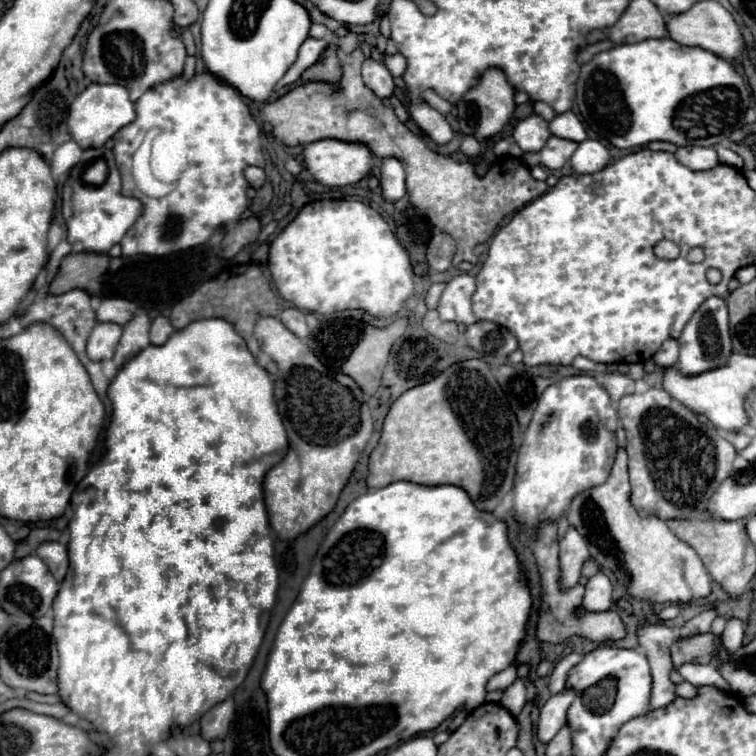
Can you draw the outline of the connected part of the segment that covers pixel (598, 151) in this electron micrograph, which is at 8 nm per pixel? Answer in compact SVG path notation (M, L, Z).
M598 140L580 142L578 150L572 156L572 168L576 174L594 174L606 168L612 162L610 150Z

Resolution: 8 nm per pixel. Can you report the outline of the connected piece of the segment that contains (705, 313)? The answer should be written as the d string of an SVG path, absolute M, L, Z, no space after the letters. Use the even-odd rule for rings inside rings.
M710 296L706 302L702 302L700 308L694 312L694 316L684 326L678 342L680 342L678 368L684 374L700 374L700 372L722 366L726 362L726 358L732 354L732 344L730 344L730 334L728 334L726 300L720 296Z

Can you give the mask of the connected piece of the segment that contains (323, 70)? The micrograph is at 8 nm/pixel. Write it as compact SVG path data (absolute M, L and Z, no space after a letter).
M328 48L324 52L324 56L302 74L302 82L340 84L340 80L342 80L342 64L340 64L338 52L334 48Z

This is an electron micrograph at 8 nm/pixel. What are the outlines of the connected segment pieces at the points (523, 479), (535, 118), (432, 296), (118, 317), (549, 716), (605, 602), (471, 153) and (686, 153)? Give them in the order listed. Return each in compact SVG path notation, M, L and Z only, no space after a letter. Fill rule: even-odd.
M586 374L562 378L544 390L518 452L514 516L522 524L536 526L542 520L558 520L578 492L608 478L618 448L618 414L610 404L608 392Z
M532 114L520 120L518 126L514 128L514 140L526 154L538 152L538 148L542 148L542 144L546 144L548 138L550 138L550 128L540 114Z
M440 282L440 284L432 284L432 286L430 286L430 290L428 290L428 294L426 294L426 306L428 306L428 308L436 308L438 298L440 298L440 294L442 294L444 288L446 288L444 282Z
M102 298L102 304L96 312L98 322L116 322L120 326L124 326L134 312L138 310L138 304L134 304L132 300L126 298Z
M566 688L548 698L548 702L542 706L538 720L538 738L542 742L550 742L556 736L556 732L566 724L566 712L574 698L576 692L572 688Z
M598 572L592 576L586 584L586 594L584 594L584 606L588 610L610 610L612 608L612 582L604 572Z
M462 136L462 146L460 150L468 156L468 158L474 158L480 154L480 142L474 138L474 136Z
M678 148L676 158L690 170L710 170L718 164L718 154L714 148Z

